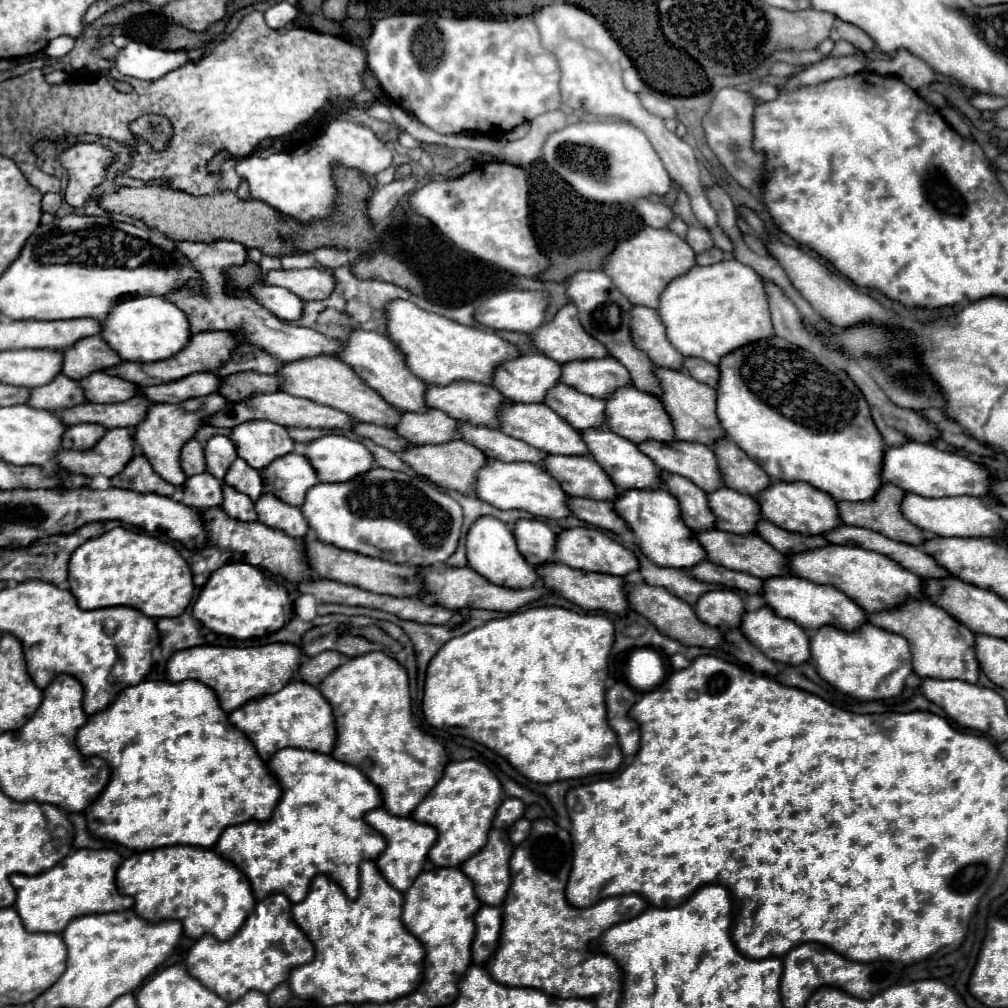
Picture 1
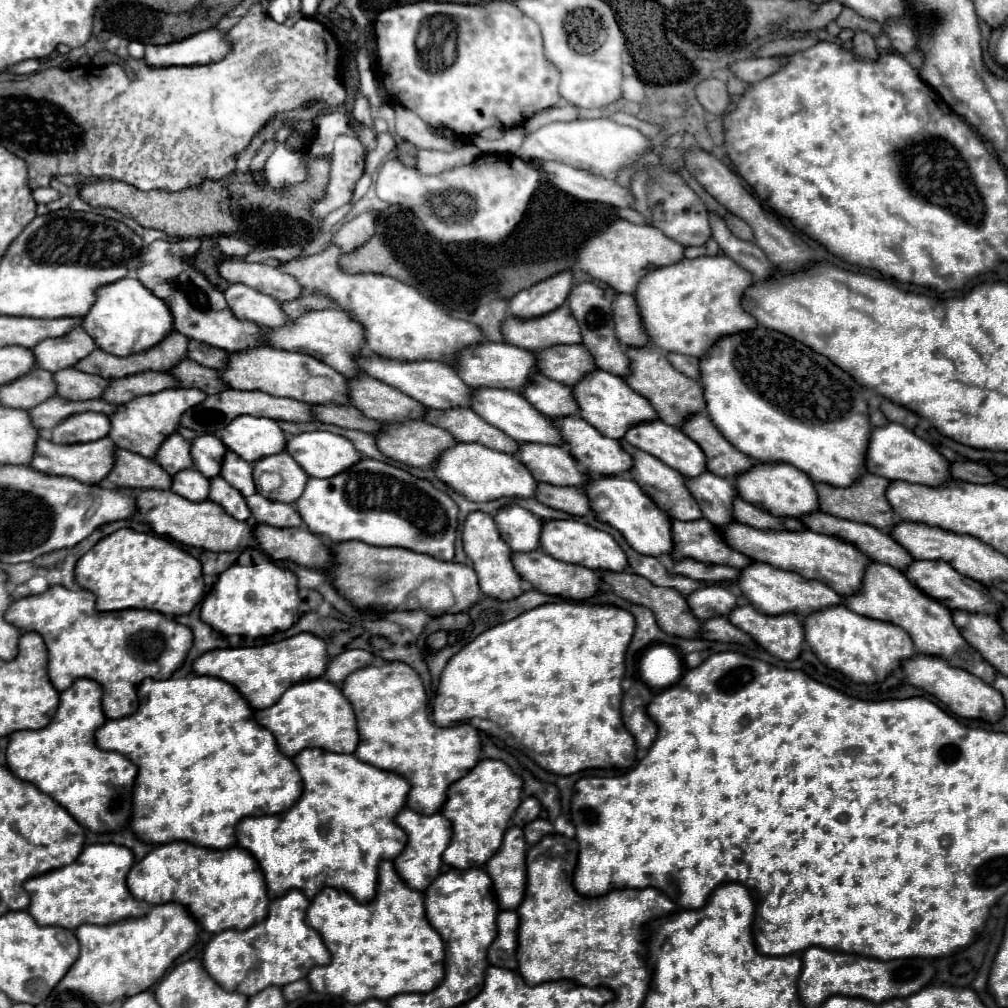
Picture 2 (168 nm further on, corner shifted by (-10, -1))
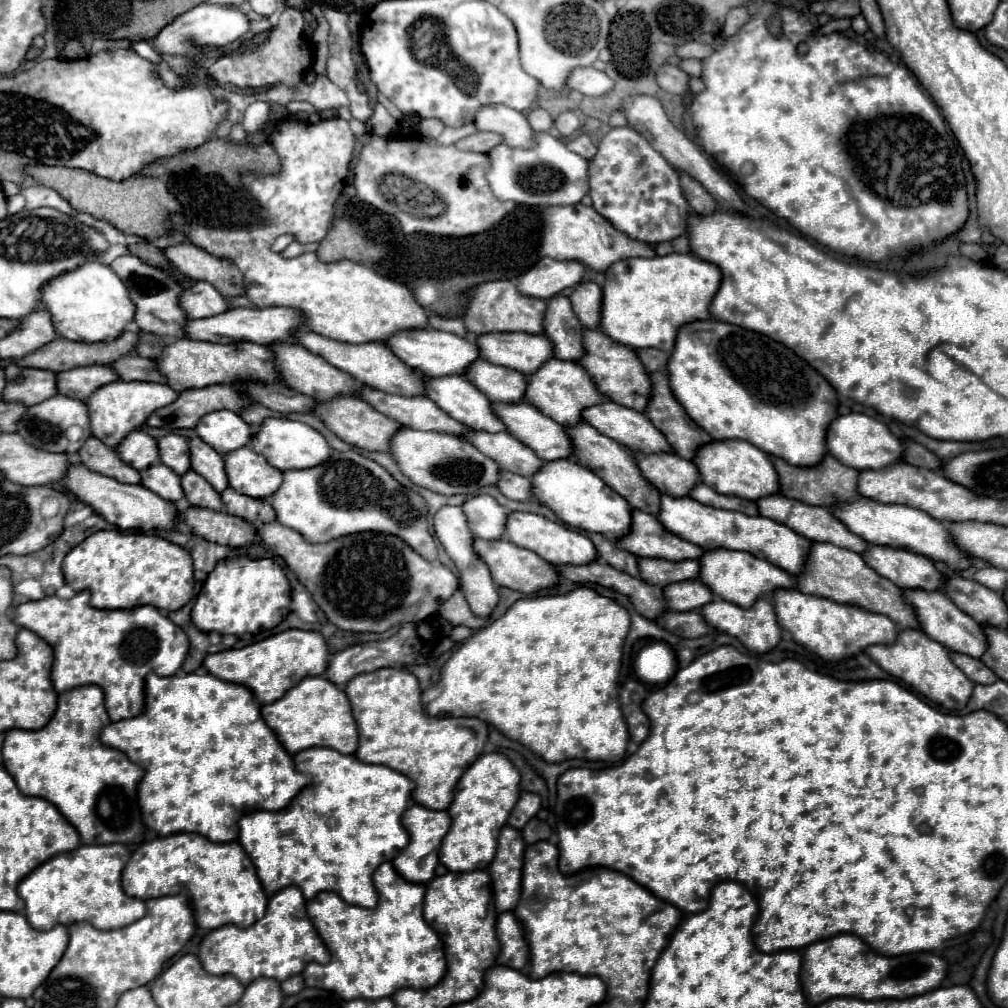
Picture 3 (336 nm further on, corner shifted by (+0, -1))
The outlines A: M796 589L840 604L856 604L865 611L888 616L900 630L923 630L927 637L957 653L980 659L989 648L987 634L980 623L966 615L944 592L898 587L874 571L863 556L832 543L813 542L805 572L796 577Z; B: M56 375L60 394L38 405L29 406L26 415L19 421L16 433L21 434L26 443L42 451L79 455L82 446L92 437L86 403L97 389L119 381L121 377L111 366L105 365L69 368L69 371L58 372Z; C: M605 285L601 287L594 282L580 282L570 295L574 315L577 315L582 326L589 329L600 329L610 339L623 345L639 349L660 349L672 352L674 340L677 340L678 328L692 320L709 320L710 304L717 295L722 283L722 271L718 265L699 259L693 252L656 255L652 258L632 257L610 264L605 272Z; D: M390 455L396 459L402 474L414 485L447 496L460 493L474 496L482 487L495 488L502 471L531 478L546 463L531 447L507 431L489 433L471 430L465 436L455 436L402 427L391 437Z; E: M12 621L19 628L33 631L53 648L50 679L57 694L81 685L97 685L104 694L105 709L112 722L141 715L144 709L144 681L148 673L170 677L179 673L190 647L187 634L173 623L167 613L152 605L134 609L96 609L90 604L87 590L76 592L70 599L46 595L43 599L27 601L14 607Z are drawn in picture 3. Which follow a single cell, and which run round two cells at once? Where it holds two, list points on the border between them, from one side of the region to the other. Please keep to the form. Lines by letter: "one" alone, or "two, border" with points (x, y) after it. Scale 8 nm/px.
A: two, border (904, 590), (904, 596), (914, 609), (921, 629)
B: two, border (59, 394), (76, 398), (85, 404)
C: two, border (602, 287), (601, 308), (600, 328)
D: two, border (461, 438), (471, 442), (489, 456), (502, 470)
E: one

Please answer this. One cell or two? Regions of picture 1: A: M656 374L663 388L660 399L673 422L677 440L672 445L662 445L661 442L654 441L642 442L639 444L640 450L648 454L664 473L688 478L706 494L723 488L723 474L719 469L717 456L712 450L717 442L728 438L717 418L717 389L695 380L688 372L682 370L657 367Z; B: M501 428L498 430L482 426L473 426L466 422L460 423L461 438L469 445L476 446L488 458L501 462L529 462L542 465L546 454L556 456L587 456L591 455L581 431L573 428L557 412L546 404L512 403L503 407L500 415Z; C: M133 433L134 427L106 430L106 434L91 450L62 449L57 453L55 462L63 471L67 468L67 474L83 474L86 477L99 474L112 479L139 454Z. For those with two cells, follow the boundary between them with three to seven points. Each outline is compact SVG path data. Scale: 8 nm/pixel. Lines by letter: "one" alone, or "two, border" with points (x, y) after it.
A: two, border (677, 440), (693, 441), (711, 448)
B: two, border (499, 429), (523, 441), (546, 453)
C: one

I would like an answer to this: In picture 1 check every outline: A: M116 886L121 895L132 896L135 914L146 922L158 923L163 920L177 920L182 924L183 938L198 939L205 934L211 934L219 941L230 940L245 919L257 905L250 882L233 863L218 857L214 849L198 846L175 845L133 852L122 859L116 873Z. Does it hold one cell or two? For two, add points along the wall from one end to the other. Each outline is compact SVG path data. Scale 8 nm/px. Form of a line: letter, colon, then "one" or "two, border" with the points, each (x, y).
A: one

